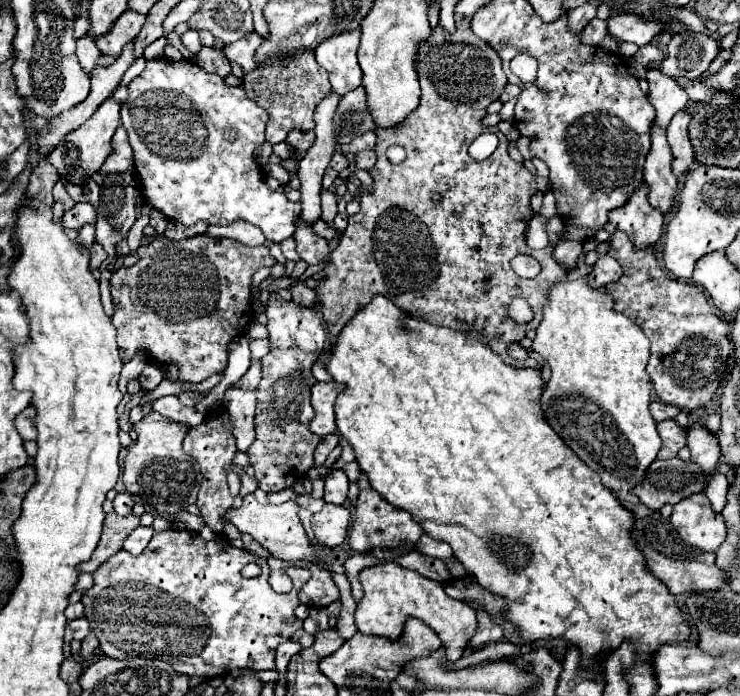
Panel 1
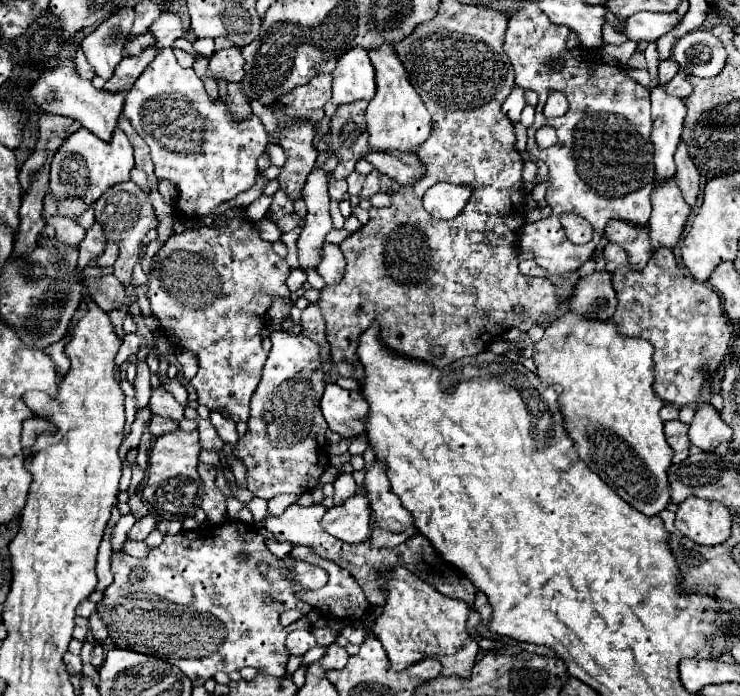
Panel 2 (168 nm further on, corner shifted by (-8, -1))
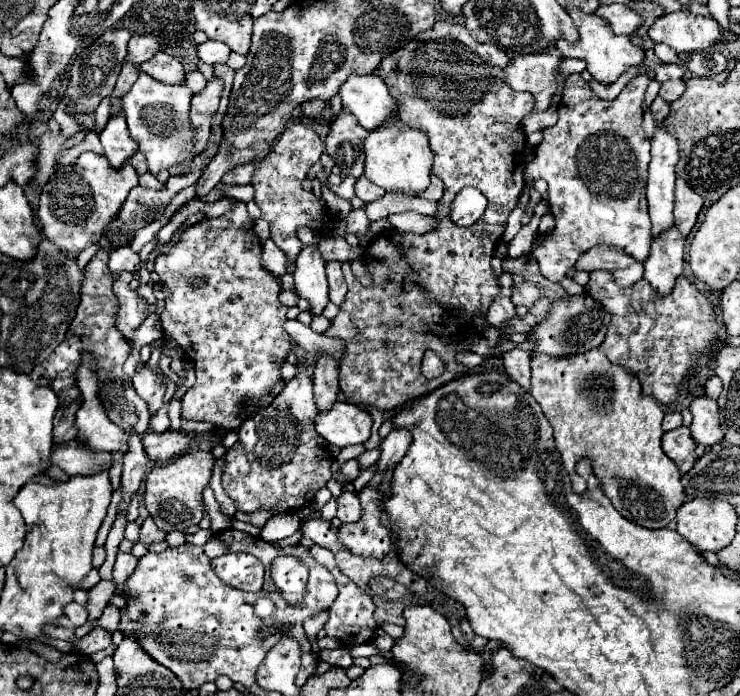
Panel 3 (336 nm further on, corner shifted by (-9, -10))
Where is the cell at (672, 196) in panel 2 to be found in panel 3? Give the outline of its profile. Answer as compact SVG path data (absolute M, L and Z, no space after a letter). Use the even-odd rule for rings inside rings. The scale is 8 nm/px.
M676 227L652 241L650 257L644 263L644 279L658 291L670 295L676 279L684 273L684 237Z

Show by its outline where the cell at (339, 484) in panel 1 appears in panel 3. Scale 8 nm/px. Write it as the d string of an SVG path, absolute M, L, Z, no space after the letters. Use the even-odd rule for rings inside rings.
M344 491L338 497L338 519L342 523L356 523L362 517L362 505L358 501L358 495L352 491Z

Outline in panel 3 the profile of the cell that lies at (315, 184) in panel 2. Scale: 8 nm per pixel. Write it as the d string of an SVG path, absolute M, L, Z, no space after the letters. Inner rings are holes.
M316 243L304 247L304 251L298 255L294 283L296 283L296 293L310 303L310 315L320 315L324 307L330 303L330 299L328 299L324 261L320 257Z

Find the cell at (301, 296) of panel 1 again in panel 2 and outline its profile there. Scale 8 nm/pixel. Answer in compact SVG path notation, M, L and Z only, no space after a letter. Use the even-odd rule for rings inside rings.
M311 302L303 312L301 312L301 326L303 326L303 334L307 334L309 338L313 338L315 342L319 342L321 346L321 358L325 362L325 372L329 370L329 342L325 340L325 320L321 316L321 310L315 302Z

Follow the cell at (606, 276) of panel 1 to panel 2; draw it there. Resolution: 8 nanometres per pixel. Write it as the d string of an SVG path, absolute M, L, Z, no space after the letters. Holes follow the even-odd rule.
M607 270L593 272L589 276L583 276L573 292L571 310L587 316L587 318L601 318L609 320L615 312L617 298L611 286L611 274Z

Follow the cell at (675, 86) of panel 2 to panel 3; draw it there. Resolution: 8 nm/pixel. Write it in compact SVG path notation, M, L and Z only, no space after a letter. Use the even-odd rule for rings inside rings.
M656 97L654 103L650 105L650 113L652 113L652 119L654 119L656 123L660 123L660 121L668 115L668 111L670 111L670 105L668 105L666 101L662 101L660 97Z

